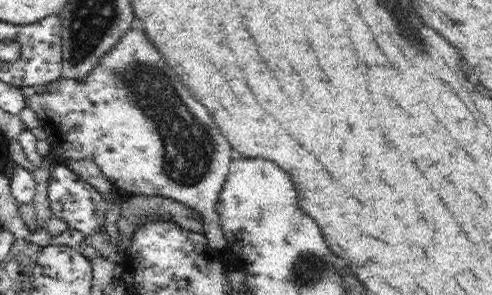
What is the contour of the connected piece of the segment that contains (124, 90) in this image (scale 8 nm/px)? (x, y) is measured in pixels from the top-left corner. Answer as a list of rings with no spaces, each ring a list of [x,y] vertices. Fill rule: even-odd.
[[[130,28],[120,38],[120,41],[103,55],[99,64],[92,68],[92,71],[85,77],[85,81],[76,79],[61,79],[57,85],[57,88],[52,88],[49,92],[43,94],[34,93],[30,96],[29,107],[36,113],[39,121],[42,123],[44,131],[47,133],[47,141],[51,145],[50,156],[55,159],[56,163],[64,163],[66,159],[92,159],[96,165],[99,166],[105,178],[111,183],[112,188],[117,191],[117,197],[127,199],[130,196],[138,195],[162,195],[169,197],[170,199],[176,199],[181,201],[184,205],[192,207],[204,218],[203,233],[210,244],[210,247],[218,251],[224,251],[226,248],[226,236],[224,236],[224,230],[218,222],[218,212],[216,212],[216,203],[218,203],[218,195],[222,191],[224,182],[226,181],[226,175],[229,172],[230,150],[231,145],[229,141],[218,131],[218,127],[214,125],[214,121],[210,119],[208,111],[204,109],[202,103],[198,103],[188,87],[184,87],[184,83],[178,79],[178,75],[174,71],[174,68],[170,67],[164,56],[160,55],[160,52],[156,50],[156,47],[152,44],[152,40],[146,35],[144,29]]]

